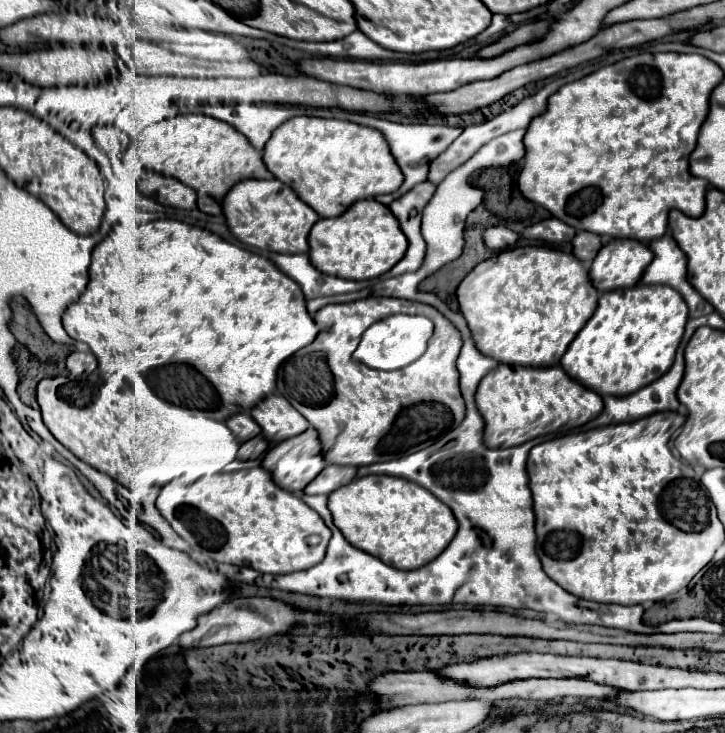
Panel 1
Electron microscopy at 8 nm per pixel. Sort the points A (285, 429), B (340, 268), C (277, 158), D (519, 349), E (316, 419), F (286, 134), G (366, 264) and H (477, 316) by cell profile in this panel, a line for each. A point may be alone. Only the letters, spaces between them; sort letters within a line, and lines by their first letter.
A
B G
C F
D H
E

